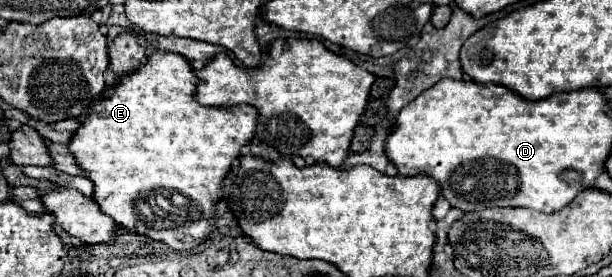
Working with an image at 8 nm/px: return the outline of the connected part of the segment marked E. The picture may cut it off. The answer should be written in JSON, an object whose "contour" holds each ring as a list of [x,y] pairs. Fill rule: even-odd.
{"contour":[[[154,51],[146,65],[122,75],[110,93],[96,101],[68,143],[76,165],[94,183],[94,195],[102,213],[110,215],[120,227],[162,241],[178,251],[198,247],[214,229],[214,203],[220,199],[222,179],[230,171],[240,149],[254,137],[258,111],[252,105],[204,107],[194,103],[194,75],[186,57]]]}

